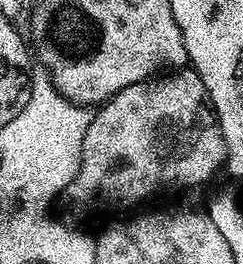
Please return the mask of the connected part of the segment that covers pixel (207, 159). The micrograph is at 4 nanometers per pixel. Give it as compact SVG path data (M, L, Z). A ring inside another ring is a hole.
M185 67L179 71L169 72L167 75L157 76L155 79L134 83L115 93L109 101L105 101L92 113L92 122L86 129L86 139L82 139L80 169L74 175L74 179L63 186L62 193L65 198L68 196L69 203L80 213L100 213L103 209L128 209L131 205L136 205L139 201L144 201L147 197L162 192L163 189L188 189L191 185L200 185L203 181L210 180L219 169L221 172L225 161L224 136L220 130L220 123L216 119L216 113L212 110L212 102L208 99L206 87L195 69Z

